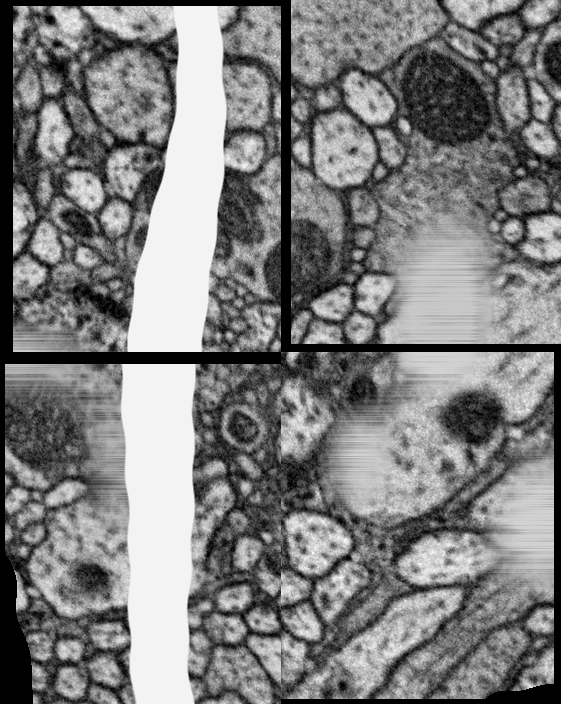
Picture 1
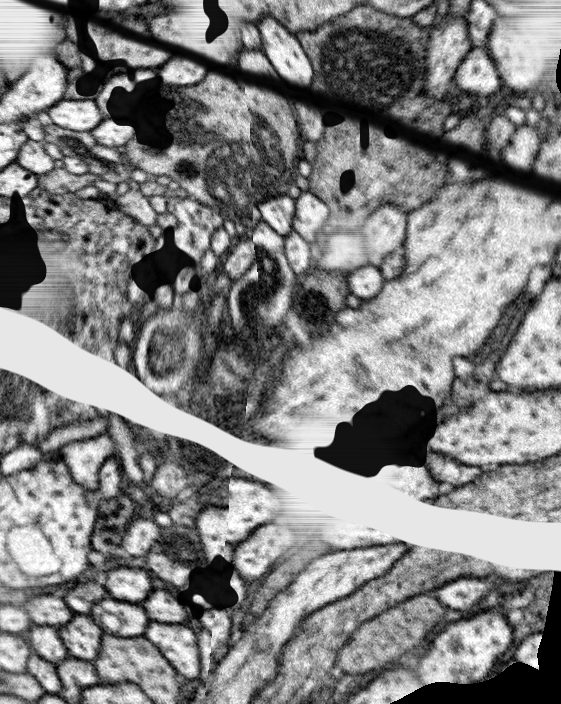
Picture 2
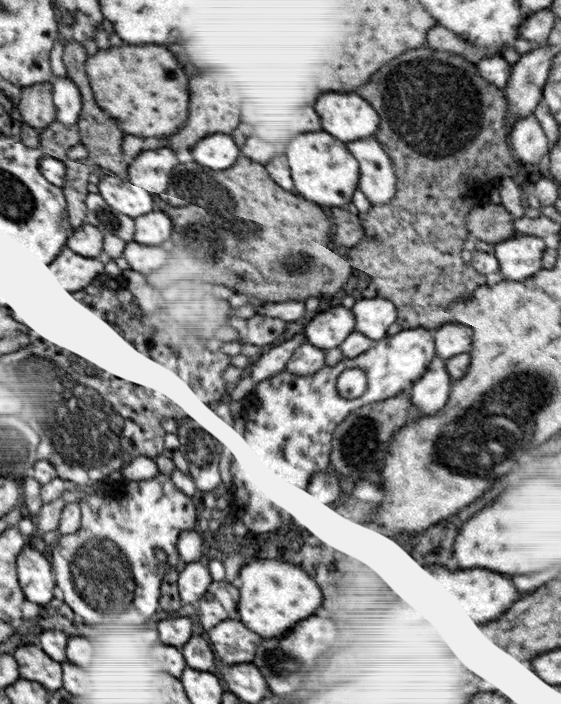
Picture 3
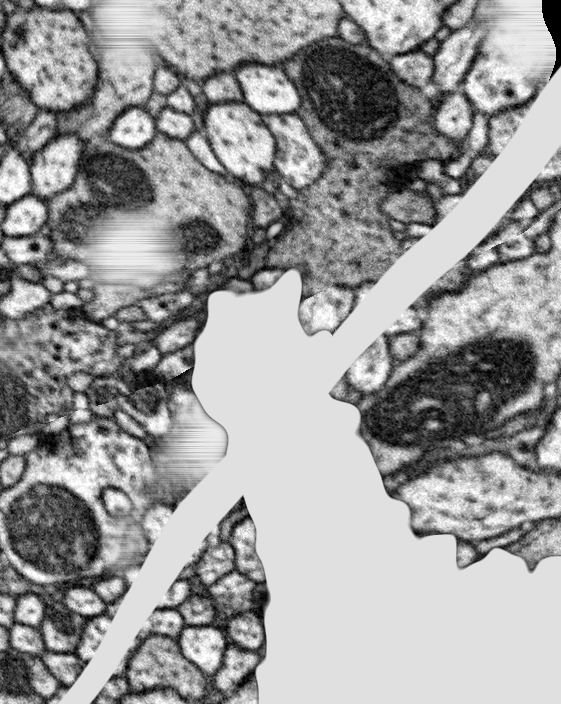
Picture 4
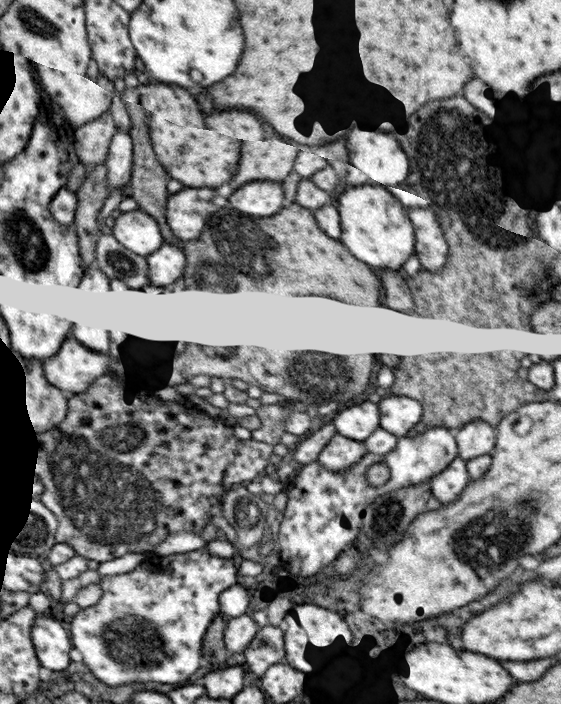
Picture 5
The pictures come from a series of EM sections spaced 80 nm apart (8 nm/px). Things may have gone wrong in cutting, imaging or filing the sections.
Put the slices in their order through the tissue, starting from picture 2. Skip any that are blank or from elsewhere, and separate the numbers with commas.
2, 1, 5, 3, 4

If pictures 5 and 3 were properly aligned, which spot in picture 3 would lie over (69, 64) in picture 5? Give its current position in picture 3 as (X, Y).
(36, 46)

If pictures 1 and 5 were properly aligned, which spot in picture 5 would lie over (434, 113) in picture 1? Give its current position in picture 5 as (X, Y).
(447, 185)

